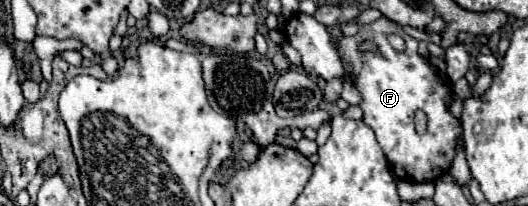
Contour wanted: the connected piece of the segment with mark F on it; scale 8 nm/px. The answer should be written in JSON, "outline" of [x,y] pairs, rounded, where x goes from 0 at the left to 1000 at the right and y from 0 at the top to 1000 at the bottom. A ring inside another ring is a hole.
{"outline":[[[718,87],[706,117],[684,126],[672,175],[646,184],[642,223],[650,243],[650,282],[676,359],[672,417],[688,466],[688,592],[699,602],[710,641],[714,689],[725,718],[744,845],[778,893],[813,883],[835,854],[862,757],[866,650],[873,641],[869,583],[862,583],[847,534],[847,495],[854,485],[850,388],[831,359],[820,359],[813,301],[790,252],[790,194],[767,165],[759,136],[752,136],[752,117],[733,87]],[[741,165],[752,165],[767,194],[767,252],[752,252],[741,233],[733,194],[733,175]],[[691,184],[710,194],[718,233],[714,262],[684,262],[676,243],[676,214]],[[786,534],[801,534],[809,553],[809,641],[801,660],[794,660],[782,621]]]}

